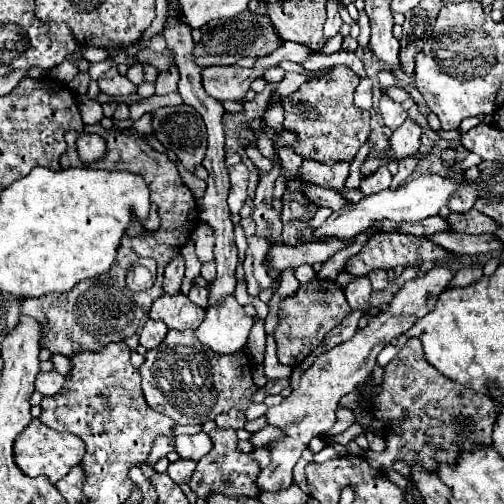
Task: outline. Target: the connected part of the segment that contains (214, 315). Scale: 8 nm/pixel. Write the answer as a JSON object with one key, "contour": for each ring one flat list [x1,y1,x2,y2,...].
{"contour":[[227,297,219,305,209,305,205,317,195,329,197,339,217,353,235,353,245,347,253,319,245,315,235,297]]}

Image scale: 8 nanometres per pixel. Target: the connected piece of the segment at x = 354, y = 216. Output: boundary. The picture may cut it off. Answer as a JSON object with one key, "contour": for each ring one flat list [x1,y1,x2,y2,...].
{"contour":[[417,175,415,179,407,181,405,185,401,185,399,189,387,189,387,191,379,191,377,195,371,197,363,197,359,203,349,203,345,209,331,213,331,217,313,231,315,239,329,239,329,237,337,237,337,239,353,239,355,235,367,231,369,227,373,227,373,223,389,219,395,223,405,223,405,221,421,221,427,217,437,215,437,211,447,205,447,199,451,197,451,193,455,189,459,189,461,183,455,183,447,177,439,177,439,175]]}

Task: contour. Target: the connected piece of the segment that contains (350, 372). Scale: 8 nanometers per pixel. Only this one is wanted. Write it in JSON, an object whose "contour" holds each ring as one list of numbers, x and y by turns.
{"contour":[[437,265,431,271,427,271,423,277,415,277,415,279,403,283,399,287,399,291,393,295,387,311,379,311,367,323,367,327,357,329,357,333,349,341,339,343,337,347,333,347,327,353,321,353,313,361,313,365,301,375,299,387,289,397,285,397,281,405,269,407,269,411,265,413,267,425,279,427,285,433,285,437,267,443,267,449,271,455,271,465,261,469,261,473,257,475,257,481,255,481,255,485,261,491,281,491,293,483,295,463,299,461,301,453,307,449,307,445,313,437,319,437,333,427,335,409,337,409,337,403,341,401,341,397,355,391,359,385,363,385,369,379,369,375,373,373,373,367,377,363,377,355,383,351,383,347,387,343,391,343,391,339,409,331,417,319,427,315,427,311,431,311,435,307,439,293,443,293,449,287,451,279,453,279,453,271,447,265]]}

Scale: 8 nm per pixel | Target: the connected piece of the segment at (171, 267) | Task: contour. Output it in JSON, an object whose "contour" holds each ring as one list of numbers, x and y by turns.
{"contour":[[177,253,169,261,169,265,165,267,165,281,163,281,165,293,169,293,169,295,179,293,179,287,181,287,181,281,183,281,183,273,185,273,185,259,183,259,181,253]]}

